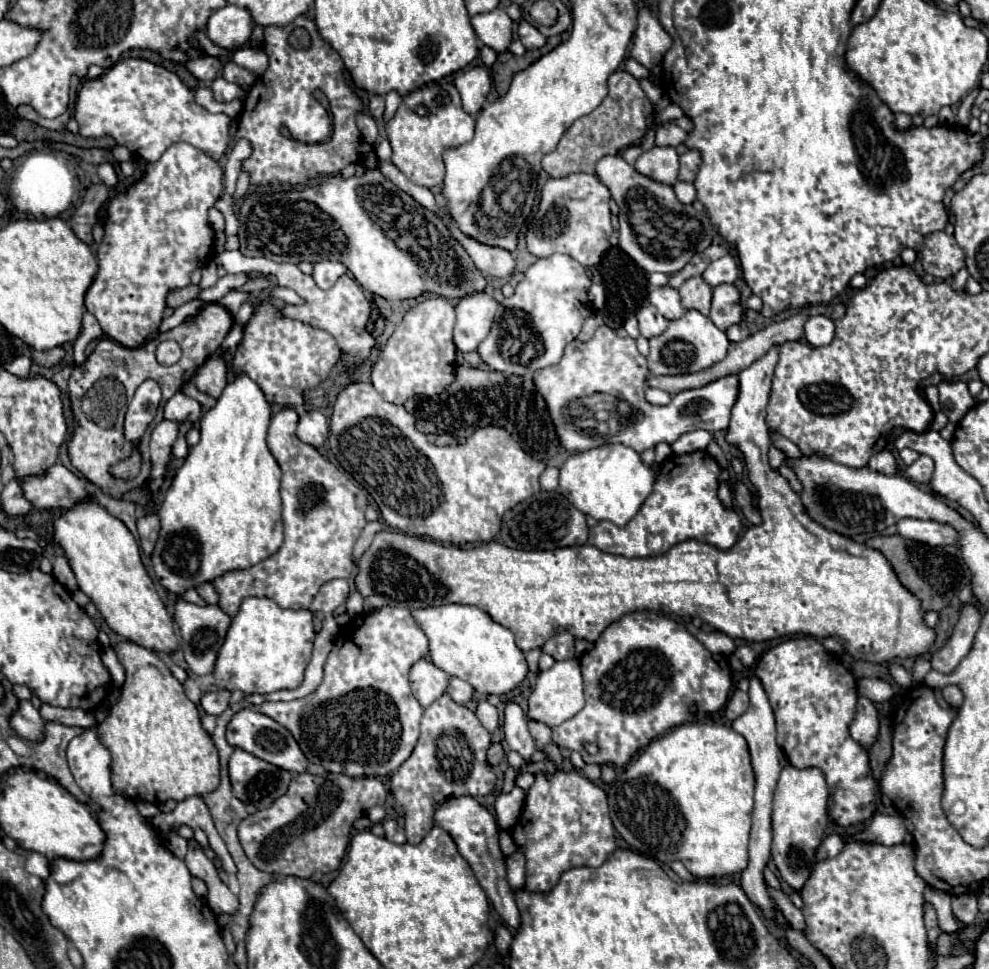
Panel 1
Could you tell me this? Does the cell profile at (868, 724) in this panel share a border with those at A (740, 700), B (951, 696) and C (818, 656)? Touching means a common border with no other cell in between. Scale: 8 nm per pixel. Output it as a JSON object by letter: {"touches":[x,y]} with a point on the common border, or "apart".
{"A":"apart","B":"apart","C":{"touches":[851,722]}}

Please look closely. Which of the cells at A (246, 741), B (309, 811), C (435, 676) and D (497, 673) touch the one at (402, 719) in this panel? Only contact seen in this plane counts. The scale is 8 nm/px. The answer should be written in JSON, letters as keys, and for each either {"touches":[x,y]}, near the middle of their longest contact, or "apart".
{"A":{"touches":[287,729]},"B":{"touches":[354,776]},"C":{"touches":[410,683]},"D":{"touches":[421,631]}}

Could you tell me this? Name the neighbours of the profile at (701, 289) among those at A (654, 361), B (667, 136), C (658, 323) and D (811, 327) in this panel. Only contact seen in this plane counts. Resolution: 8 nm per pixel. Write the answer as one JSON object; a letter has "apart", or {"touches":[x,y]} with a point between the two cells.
{"A":{"touches":[698,311]},"B":"apart","C":"apart","D":"apart"}

